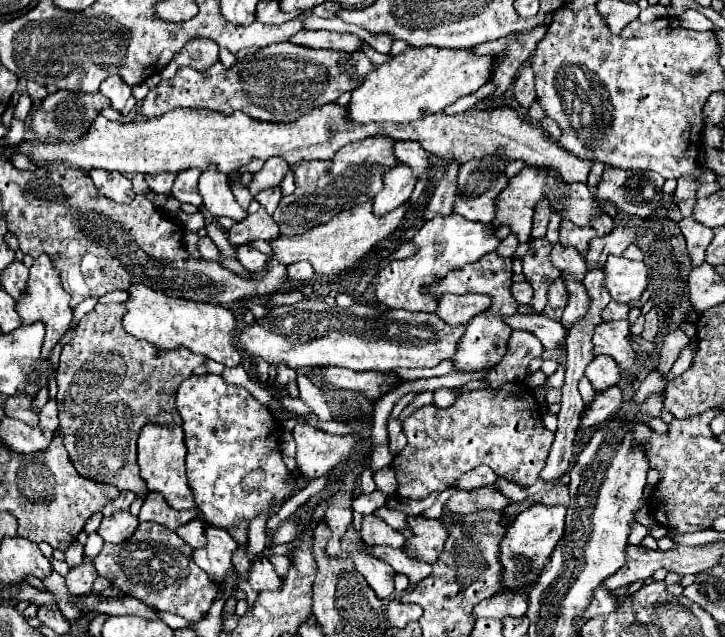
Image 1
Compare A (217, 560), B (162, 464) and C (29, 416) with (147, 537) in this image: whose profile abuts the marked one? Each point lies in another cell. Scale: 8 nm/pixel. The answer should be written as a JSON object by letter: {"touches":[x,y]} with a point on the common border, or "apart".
{"A":{"touches":[203,570]},"B":"apart","C":"apart"}

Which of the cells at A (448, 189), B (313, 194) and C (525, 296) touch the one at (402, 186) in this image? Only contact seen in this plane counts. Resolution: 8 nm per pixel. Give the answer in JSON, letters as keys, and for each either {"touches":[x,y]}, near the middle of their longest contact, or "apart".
{"A":"apart","B":{"touches":[382,178]},"C":"apart"}

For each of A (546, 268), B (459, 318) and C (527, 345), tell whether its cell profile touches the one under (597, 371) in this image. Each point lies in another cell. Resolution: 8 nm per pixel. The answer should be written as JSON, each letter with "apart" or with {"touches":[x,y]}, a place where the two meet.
{"A":"apart","B":"apart","C":"apart"}

